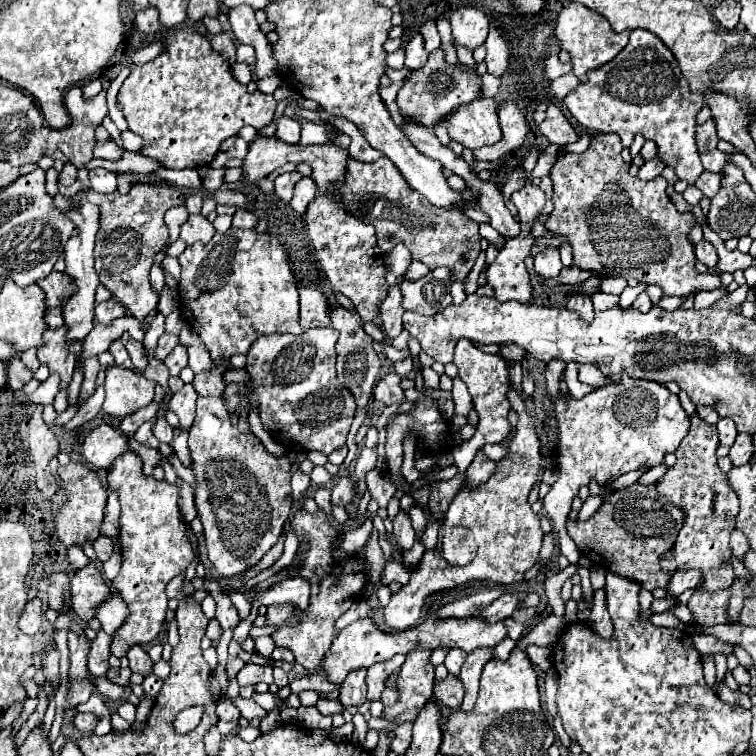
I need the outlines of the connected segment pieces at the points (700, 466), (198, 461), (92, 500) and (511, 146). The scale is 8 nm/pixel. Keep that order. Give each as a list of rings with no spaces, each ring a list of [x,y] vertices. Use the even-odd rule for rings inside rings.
[[[700,417],[690,419],[690,429],[676,449],[676,465],[666,471],[656,481],[656,491],[676,507],[684,511],[684,525],[676,537],[674,553],[680,571],[696,569],[702,573],[704,583],[700,583],[696,593],[716,593],[728,589],[734,581],[734,569],[730,565],[732,549],[728,545],[730,531],[736,527],[734,517],[738,513],[738,497],[730,487],[726,475],[716,465],[718,433],[714,425],[708,425]]]
[[[216,363],[214,369],[206,373],[198,373],[194,377],[194,389],[198,391],[196,401],[196,419],[190,427],[190,453],[192,453],[192,471],[198,479],[198,491],[194,495],[198,517],[204,525],[204,537],[206,537],[206,549],[208,559],[216,567],[216,571],[222,577],[240,575],[242,571],[254,567],[266,551],[272,549],[276,543],[288,515],[292,509],[292,487],[290,487],[290,461],[286,457],[272,457],[262,441],[250,433],[250,427],[246,423],[246,417],[240,419],[240,425],[234,427],[230,423],[230,415],[220,399],[220,393],[224,389],[222,373],[226,371],[224,363]]]
[[[78,461],[60,465],[58,475],[62,481],[64,495],[66,495],[66,501],[62,503],[60,513],[56,517],[56,531],[58,531],[60,541],[64,543],[64,547],[82,545],[88,539],[94,541],[98,537],[100,525],[104,521],[104,509],[106,509],[106,499],[108,499],[106,487],[102,485],[102,481],[94,469],[90,469],[84,463],[78,463]]]
[[[508,101],[500,107],[498,111],[500,115],[500,129],[502,129],[502,139],[492,145],[492,147],[484,147],[484,149],[476,149],[474,157],[478,161],[496,161],[500,159],[504,153],[514,151],[518,147],[522,147],[526,133],[528,133],[528,123],[524,119],[524,115],[520,113],[520,109]]]

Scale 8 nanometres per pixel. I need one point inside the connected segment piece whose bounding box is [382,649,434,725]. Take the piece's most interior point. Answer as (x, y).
(415, 680)

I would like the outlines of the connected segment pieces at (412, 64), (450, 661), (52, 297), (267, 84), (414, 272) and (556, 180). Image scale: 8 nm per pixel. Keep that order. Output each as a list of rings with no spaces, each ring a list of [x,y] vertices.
[[[414,35],[410,39],[410,43],[406,45],[406,69],[416,71],[424,65],[424,61],[428,59],[428,53],[424,49],[424,41],[422,35]]]
[[[450,649],[450,651],[448,651],[448,655],[446,655],[446,661],[444,661],[444,665],[446,665],[448,673],[458,675],[458,671],[460,671],[460,667],[464,665],[466,657],[468,657],[468,655],[466,655],[462,649]]]
[[[52,271],[46,279],[40,279],[38,285],[46,293],[48,307],[60,307],[64,299],[68,299],[68,297],[72,297],[72,293],[76,293],[76,285],[74,285],[72,277],[68,277],[66,273],[58,273],[58,271]]]
[[[278,75],[276,77],[262,77],[262,79],[258,79],[258,89],[264,93],[274,93],[280,83],[282,83],[282,79]]]
[[[412,261],[410,269],[406,271],[406,275],[404,275],[402,279],[398,279],[398,283],[404,281],[404,279],[420,279],[420,277],[424,277],[428,271],[430,271],[430,269],[428,269],[422,261]]]
[[[598,133],[592,137],[592,143],[590,147],[576,155],[576,153],[560,153],[552,171],[550,171],[550,179],[554,183],[554,211],[550,213],[550,219],[546,221],[546,229],[550,229],[552,233],[562,233],[568,237],[570,245],[572,245],[572,253],[574,253],[574,265],[578,265],[580,269],[588,269],[588,271],[594,271],[598,275],[604,275],[604,277],[622,277],[622,279],[638,279],[640,283],[648,283],[648,285],[658,285],[662,287],[664,295],[692,295],[694,291],[710,291],[716,283],[716,277],[706,273],[706,275],[700,275],[696,269],[694,269],[694,263],[696,263],[696,257],[694,257],[694,245],[690,243],[688,235],[696,223],[694,215],[692,213],[680,213],[674,203],[668,199],[668,195],[664,193],[666,191],[666,179],[664,177],[656,177],[652,181],[640,181],[638,177],[630,177],[628,175],[628,163],[620,157],[620,151],[622,151],[622,141],[620,137],[616,137],[616,133]]]

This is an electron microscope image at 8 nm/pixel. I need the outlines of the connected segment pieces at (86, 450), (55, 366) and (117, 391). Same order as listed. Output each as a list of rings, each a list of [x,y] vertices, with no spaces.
[[[106,423],[88,433],[82,445],[82,457],[96,469],[110,469],[112,461],[126,451],[130,451],[128,437],[120,429]]]
[[[64,325],[60,329],[48,329],[44,333],[44,343],[38,347],[40,363],[50,367],[50,373],[60,375],[60,389],[66,389],[72,381],[72,371],[76,365],[76,357],[68,353],[68,341],[64,333]]]
[[[114,365],[106,371],[103,384],[106,389],[106,401],[102,409],[110,415],[124,417],[142,407],[148,407],[154,399],[154,385],[154,381],[148,381],[132,373],[130,369]]]

